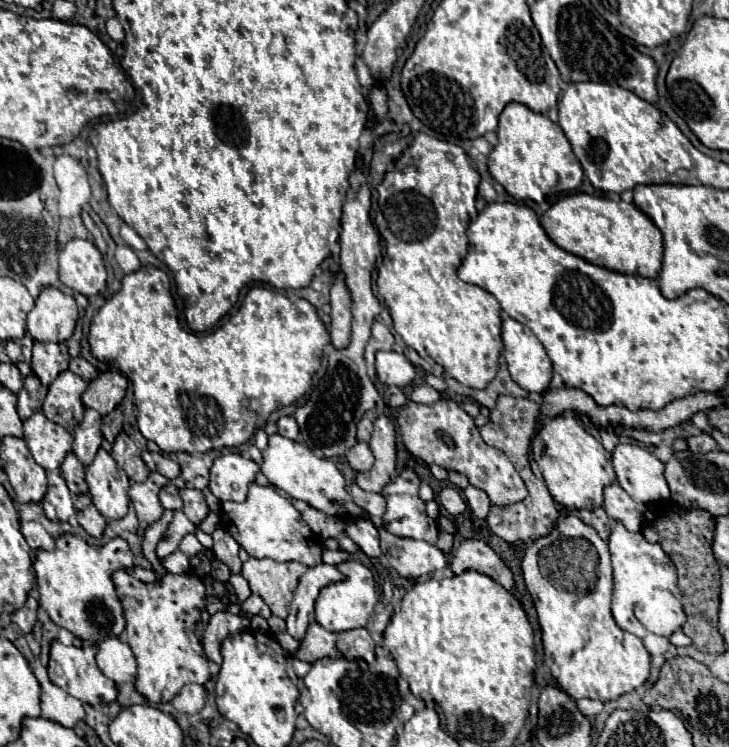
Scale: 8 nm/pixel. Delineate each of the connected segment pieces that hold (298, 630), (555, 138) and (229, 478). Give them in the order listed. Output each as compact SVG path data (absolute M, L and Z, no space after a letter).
M320 563L316 567L310 567L302 577L300 583L294 591L294 599L290 603L290 613L286 617L286 625L288 625L288 633L294 639L302 639L308 627L308 619L314 613L314 603L318 599L318 593L322 587L336 583L344 579L344 575L336 569L336 565L326 565Z
M510 103L500 113L498 145L494 147L494 151L488 157L488 171L494 177L494 181L498 181L514 199L534 201L534 203L542 203L542 201L546 201L546 197L556 195L556 193L574 193L574 191L578 191L578 187L584 179L580 161L572 153L572 147L570 147L564 131L556 123L552 123L546 115L534 113L526 105L520 105L520 103Z
M228 453L214 461L210 469L210 491L220 501L244 501L248 485L256 479L260 467L240 453Z

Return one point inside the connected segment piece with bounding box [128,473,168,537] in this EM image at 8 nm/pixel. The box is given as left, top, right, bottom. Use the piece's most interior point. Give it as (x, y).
(144, 496)

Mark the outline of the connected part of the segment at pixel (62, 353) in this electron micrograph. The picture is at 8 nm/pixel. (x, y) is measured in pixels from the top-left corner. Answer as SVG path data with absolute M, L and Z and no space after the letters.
M34 343L32 371L48 387L58 373L69 368L71 357L65 343Z

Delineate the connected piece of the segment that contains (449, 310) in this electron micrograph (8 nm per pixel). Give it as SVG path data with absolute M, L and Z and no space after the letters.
M418 132L404 155L396 161L394 169L386 173L382 185L386 187L384 215L376 215L376 227L383 231L386 251L378 268L378 293L384 297L396 333L406 345L414 347L423 358L432 358L444 367L448 375L466 387L484 389L498 371L498 357L502 351L502 319L500 303L494 295L478 285L466 285L458 279L456 269L468 253L466 227L476 213L476 193L480 175L462 147L440 140L425 132Z

